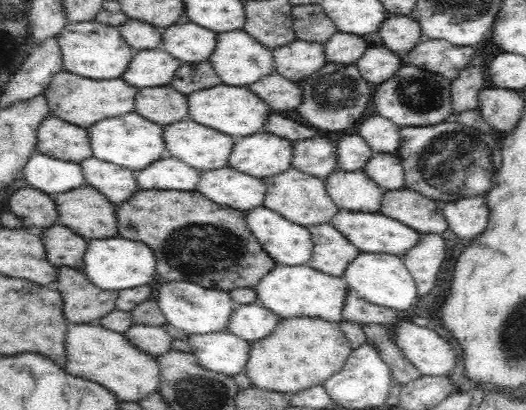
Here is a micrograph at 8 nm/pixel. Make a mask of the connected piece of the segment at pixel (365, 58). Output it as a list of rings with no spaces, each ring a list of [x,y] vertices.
[[[370,47],[355,63],[362,77],[374,85],[388,81],[402,67],[400,59],[384,47]]]

